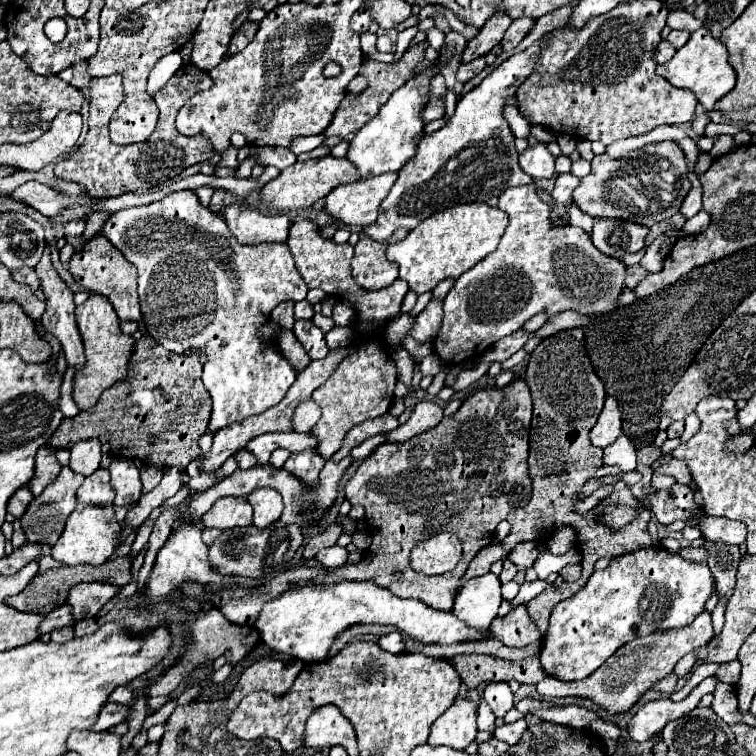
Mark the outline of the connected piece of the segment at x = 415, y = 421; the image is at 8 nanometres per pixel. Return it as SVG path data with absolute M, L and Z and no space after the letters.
M421 401L421 403L415 405L415 411L413 411L413 415L409 417L409 421L405 425L401 425L395 431L389 431L385 435L387 435L389 441L401 443L401 441L411 439L417 433L423 433L423 431L435 427L441 417L443 417L443 409L437 403Z

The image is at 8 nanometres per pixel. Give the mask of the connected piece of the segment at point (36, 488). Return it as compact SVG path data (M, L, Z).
M45 445L37 451L37 457L35 457L35 475L33 479L27 483L29 489L33 491L33 495L41 495L41 491L53 483L53 479L57 479L61 471L61 465L55 457L55 449Z

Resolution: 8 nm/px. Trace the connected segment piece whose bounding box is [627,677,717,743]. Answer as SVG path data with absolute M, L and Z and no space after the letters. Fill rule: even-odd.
M707 677L703 683L699 683L695 687L695 691L691 695L679 703L673 703L669 699L657 699L657 701L651 701L651 703L643 705L635 713L635 717L629 721L629 727L627 727L629 729L629 739L637 741L637 743L649 741L653 735L661 733L663 727L669 721L681 719L683 715L693 711L697 707L699 699L705 693L713 693L715 691L715 685L717 685L717 679Z

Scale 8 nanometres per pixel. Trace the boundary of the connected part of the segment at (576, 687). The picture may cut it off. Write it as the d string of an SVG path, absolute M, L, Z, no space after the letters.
M703 611L701 615L697 615L697 619L691 625L687 625L683 629L653 633L649 637L635 637L633 641L619 647L615 651L615 655L609 661L605 661L595 673L591 673L585 681L581 679L581 681L563 683L563 681L547 675L535 687L537 687L537 693L545 699L551 699L551 697L585 697L585 699L591 699L601 709L609 711L611 715L627 713L641 699L643 693L647 693L657 681L661 681L663 677L667 677L673 671L673 667L677 665L677 661L683 655L695 651L697 647L703 647L705 643L709 643L711 637L713 637L711 615L707 611Z

